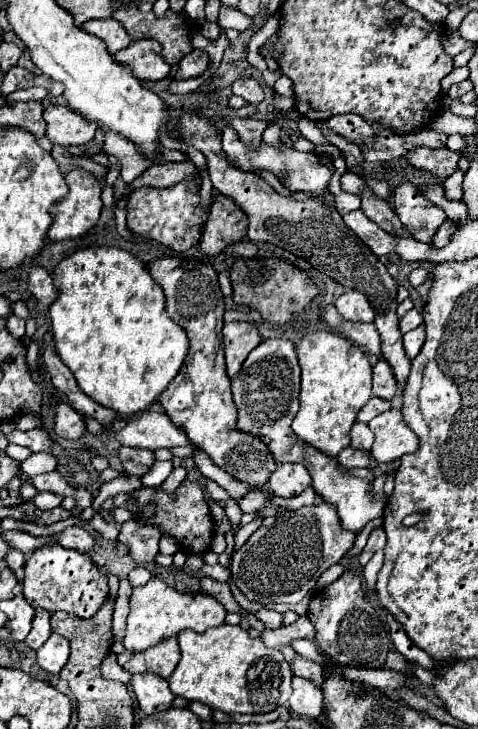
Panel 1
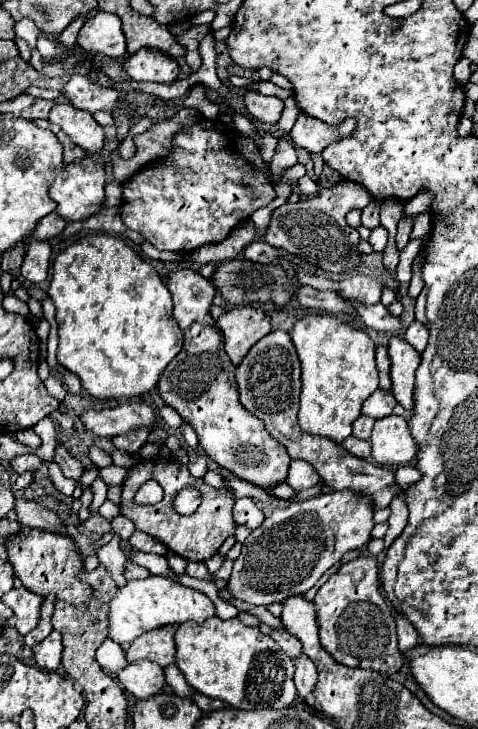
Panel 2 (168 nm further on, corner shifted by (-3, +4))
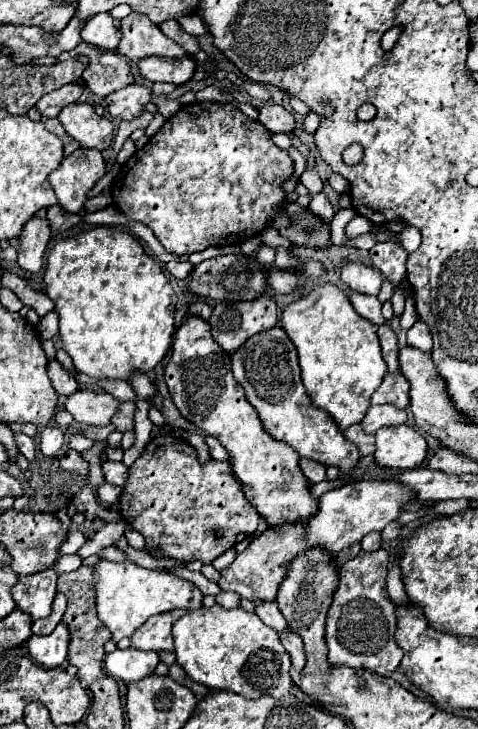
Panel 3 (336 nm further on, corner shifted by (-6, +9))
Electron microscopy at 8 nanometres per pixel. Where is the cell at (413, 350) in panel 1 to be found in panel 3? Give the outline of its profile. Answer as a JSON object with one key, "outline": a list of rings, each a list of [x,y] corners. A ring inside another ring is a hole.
{"outline":[[[419,319],[409,331],[407,331],[407,345],[421,349],[421,351],[429,351],[431,349],[431,333],[427,329],[427,325]]]}

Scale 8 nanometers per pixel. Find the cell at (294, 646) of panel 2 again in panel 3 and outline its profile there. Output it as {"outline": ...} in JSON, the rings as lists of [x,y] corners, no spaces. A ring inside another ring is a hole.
{"outline":[[[259,603],[259,605],[257,605],[257,615],[259,615],[271,629],[275,629],[279,635],[281,635],[285,629],[289,629],[289,627],[287,627],[287,621],[281,617],[281,611],[279,611],[277,603]]]}

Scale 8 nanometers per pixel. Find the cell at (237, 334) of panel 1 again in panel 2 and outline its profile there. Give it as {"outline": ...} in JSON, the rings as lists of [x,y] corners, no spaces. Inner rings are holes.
{"outline":[[[254,306],[228,308],[216,320],[216,326],[224,338],[224,350],[234,366],[238,366],[246,352],[272,330],[270,316],[262,308]]]}

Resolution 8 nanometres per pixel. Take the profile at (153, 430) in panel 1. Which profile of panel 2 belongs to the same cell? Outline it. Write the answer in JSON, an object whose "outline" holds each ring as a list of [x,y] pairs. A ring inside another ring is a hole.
{"outline":[[[130,400],[130,402],[122,402],[116,408],[106,408],[106,410],[86,410],[80,420],[84,422],[84,426],[98,434],[98,436],[118,436],[124,434],[132,428],[138,426],[152,426],[154,422],[154,412],[150,406],[146,406],[142,400]]]}

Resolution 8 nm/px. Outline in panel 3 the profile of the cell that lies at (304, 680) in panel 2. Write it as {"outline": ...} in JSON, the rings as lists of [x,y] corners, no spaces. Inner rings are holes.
{"outline":[[[287,631],[285,635],[281,635],[281,643],[285,645],[285,649],[287,649],[289,655],[291,655],[291,661],[293,661],[293,673],[291,673],[291,675],[293,675],[295,685],[299,685],[301,671],[303,671],[303,667],[305,667],[305,663],[307,663],[303,641],[301,641],[301,637],[297,637],[295,633]]]}

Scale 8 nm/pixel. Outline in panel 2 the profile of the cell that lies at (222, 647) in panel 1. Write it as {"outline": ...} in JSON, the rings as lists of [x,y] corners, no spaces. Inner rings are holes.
{"outline":[[[212,616],[202,624],[180,624],[174,640],[178,668],[186,682],[204,696],[224,700],[242,710],[286,708],[296,698],[292,660],[256,626],[244,626],[238,618],[220,620],[218,616]]]}

